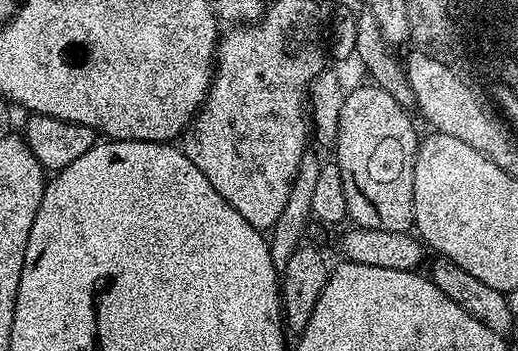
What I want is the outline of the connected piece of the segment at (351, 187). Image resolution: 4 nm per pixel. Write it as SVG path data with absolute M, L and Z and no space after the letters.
M373 83L343 96L336 164L344 179L346 211L357 228L397 233L414 229L414 164L420 133L414 130L409 115L406 107Z

